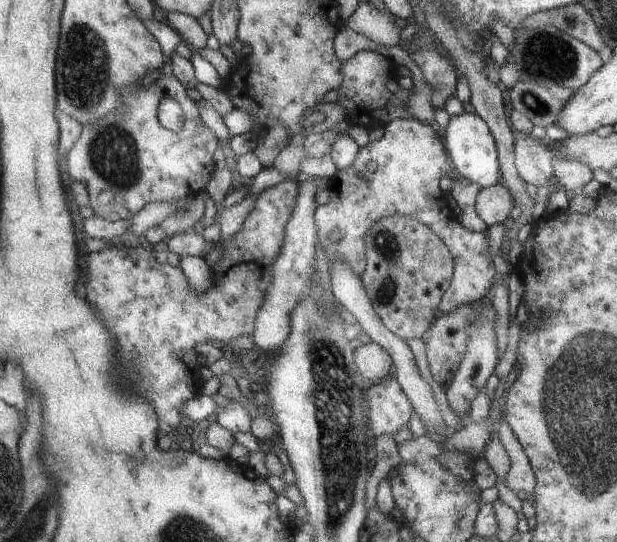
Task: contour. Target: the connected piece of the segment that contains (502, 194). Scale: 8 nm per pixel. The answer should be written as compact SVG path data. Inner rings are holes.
M504 182L490 188L481 188L477 196L476 212L489 227L510 219L514 207L515 198Z

